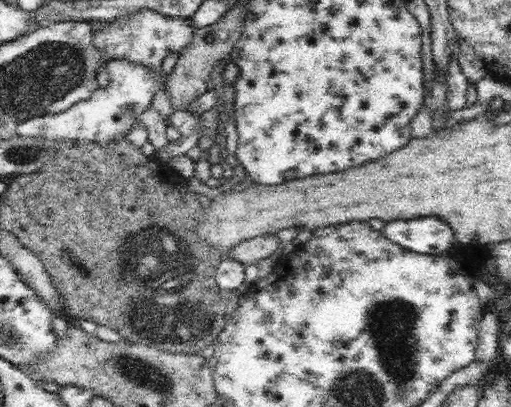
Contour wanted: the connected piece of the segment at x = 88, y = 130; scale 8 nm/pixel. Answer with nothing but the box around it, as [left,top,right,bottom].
[17,61,164,144]

